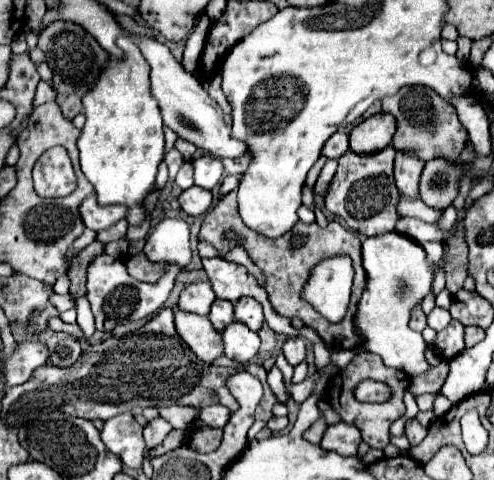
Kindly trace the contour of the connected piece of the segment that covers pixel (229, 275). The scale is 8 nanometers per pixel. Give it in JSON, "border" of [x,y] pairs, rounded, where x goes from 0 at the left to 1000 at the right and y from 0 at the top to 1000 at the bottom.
{"border":[[[413,538],[413,554],[417,554],[417,571],[425,579],[425,592],[429,592],[433,608],[437,608],[437,621],[478,629],[490,617],[510,617],[530,635],[536,669],[547,675],[547,683],[555,692],[575,692],[583,700],[601,696],[632,715],[648,706],[636,685],[615,679],[611,685],[599,688],[599,683],[587,679],[583,663],[563,658],[551,646],[538,608],[522,596],[518,579],[498,567],[494,554],[474,550],[474,546],[457,546],[453,538]]]}

